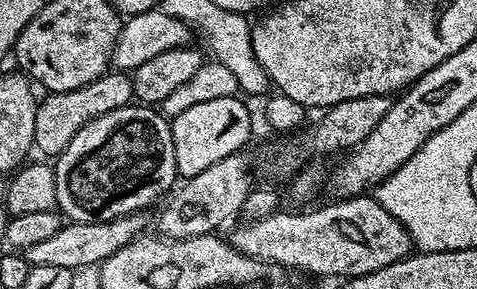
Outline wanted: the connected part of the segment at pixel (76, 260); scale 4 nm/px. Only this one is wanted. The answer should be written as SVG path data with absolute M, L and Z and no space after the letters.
M137 213L123 215L114 221L98 221L97 223L73 223L65 222L47 241L38 245L30 245L26 258L32 266L59 265L62 269L70 269L74 273L79 272L79 267L92 267L104 263L106 257L114 257L118 249L130 245L130 241L145 230L148 223L147 214Z

